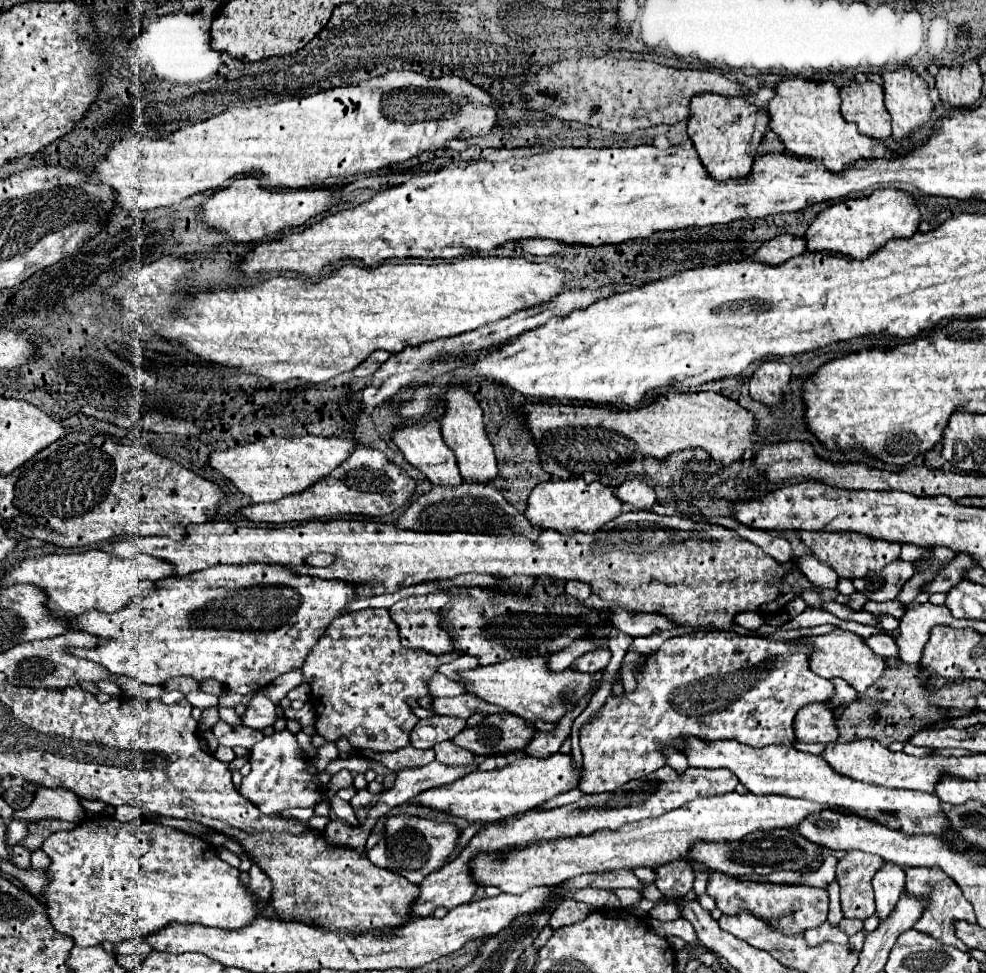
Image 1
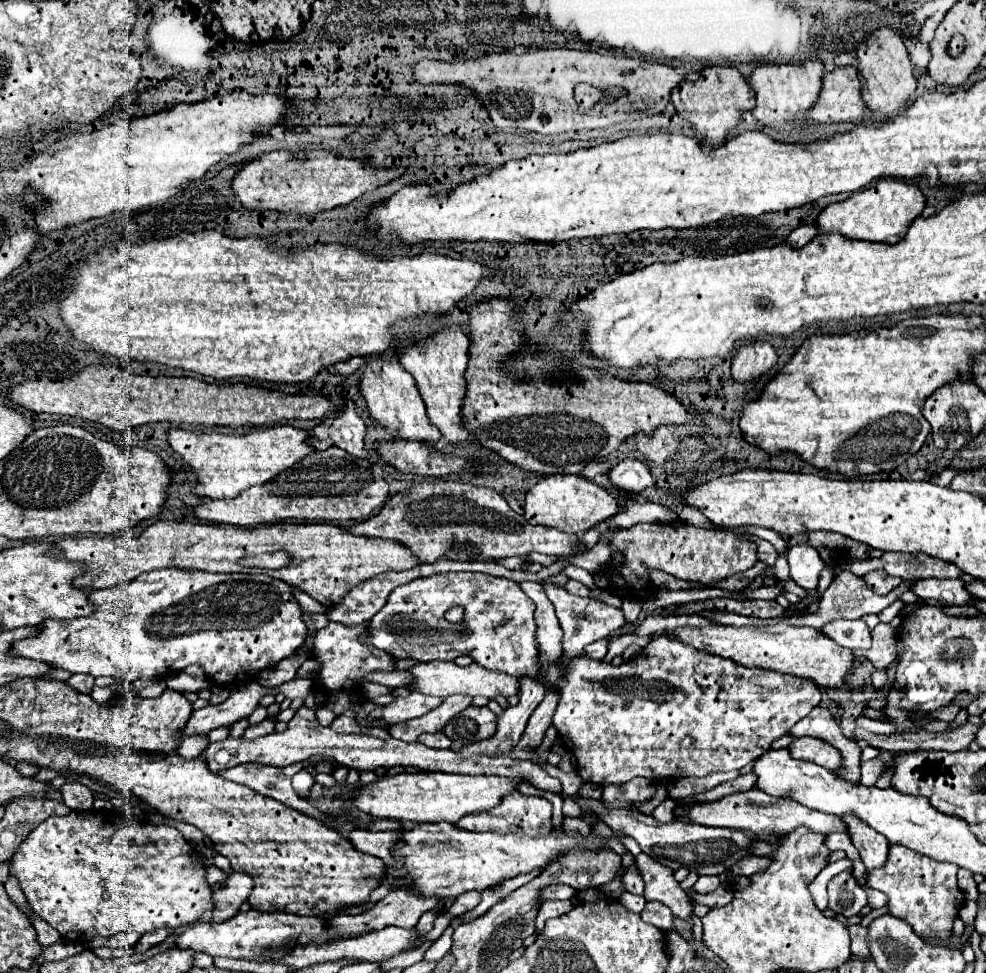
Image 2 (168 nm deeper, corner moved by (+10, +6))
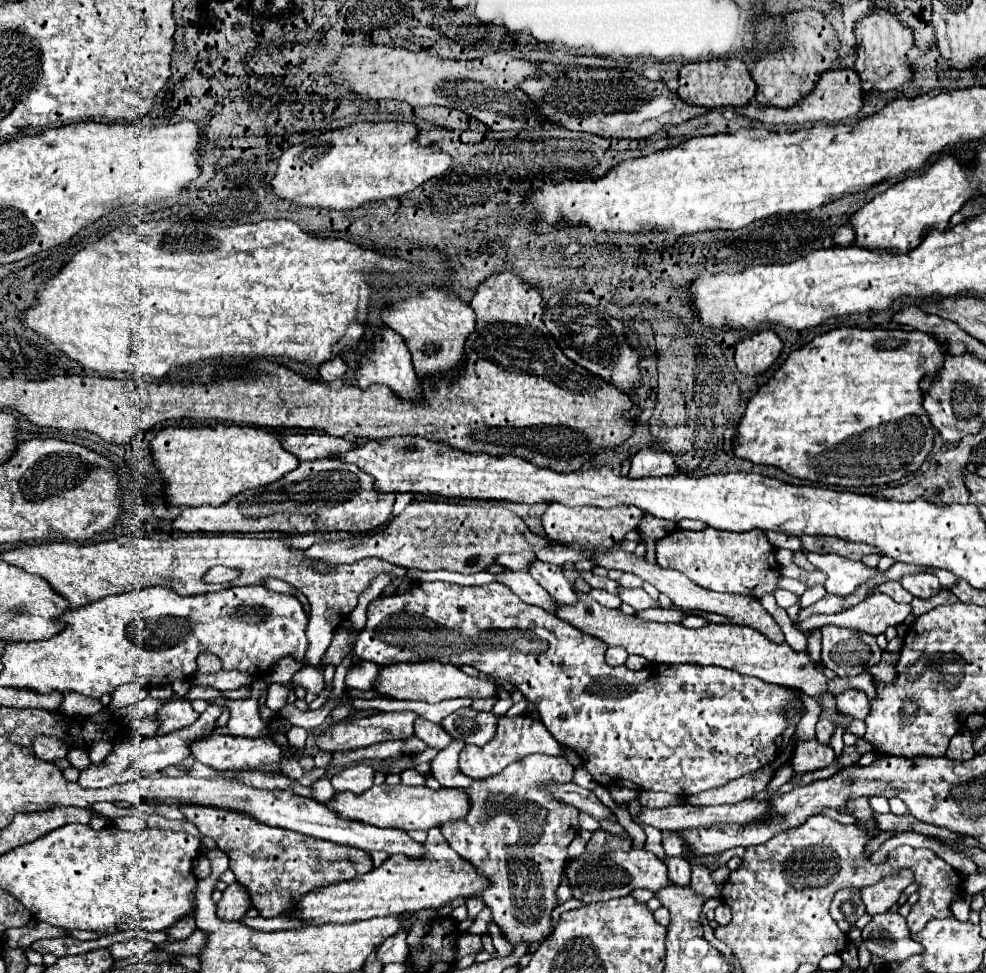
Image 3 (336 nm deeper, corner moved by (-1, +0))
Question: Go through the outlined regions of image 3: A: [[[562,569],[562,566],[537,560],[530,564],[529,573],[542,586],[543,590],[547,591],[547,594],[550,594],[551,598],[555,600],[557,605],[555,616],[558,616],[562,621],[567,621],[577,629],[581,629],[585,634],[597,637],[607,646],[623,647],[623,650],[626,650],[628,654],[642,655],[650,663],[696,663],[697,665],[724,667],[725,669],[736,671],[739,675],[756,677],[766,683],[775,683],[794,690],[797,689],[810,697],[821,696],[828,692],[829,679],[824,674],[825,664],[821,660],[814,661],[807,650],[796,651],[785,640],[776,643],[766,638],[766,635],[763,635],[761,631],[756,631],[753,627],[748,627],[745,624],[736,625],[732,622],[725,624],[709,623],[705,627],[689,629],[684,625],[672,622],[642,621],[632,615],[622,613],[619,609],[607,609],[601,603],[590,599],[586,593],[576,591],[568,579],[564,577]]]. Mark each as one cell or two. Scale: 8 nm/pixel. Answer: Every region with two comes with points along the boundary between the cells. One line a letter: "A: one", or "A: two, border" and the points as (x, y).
A: two, border (576, 591), (577, 600), (572, 605), (562, 605), (557, 601), (555, 602)

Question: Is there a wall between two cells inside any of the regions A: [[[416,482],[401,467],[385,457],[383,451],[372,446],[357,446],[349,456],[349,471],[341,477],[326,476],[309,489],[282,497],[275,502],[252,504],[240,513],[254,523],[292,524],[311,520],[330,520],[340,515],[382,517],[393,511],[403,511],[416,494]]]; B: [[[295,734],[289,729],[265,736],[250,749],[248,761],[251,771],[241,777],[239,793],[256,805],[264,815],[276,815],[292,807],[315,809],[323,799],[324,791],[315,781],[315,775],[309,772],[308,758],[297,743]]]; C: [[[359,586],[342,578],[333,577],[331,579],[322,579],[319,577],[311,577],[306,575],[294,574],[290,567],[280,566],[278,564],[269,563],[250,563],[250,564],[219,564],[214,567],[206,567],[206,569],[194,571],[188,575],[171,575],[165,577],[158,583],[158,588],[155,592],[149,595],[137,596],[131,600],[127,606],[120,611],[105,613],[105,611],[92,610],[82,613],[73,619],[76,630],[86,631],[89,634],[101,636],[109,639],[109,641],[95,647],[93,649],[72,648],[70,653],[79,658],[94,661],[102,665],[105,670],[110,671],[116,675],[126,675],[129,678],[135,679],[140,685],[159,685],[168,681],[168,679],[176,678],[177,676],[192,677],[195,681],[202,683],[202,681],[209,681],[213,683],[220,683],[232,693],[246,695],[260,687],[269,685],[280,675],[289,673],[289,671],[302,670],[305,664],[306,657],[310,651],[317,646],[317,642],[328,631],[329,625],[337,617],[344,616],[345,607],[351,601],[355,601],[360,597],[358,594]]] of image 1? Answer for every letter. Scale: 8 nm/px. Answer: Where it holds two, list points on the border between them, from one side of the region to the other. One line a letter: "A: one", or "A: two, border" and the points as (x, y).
A: one
B: one
C: one

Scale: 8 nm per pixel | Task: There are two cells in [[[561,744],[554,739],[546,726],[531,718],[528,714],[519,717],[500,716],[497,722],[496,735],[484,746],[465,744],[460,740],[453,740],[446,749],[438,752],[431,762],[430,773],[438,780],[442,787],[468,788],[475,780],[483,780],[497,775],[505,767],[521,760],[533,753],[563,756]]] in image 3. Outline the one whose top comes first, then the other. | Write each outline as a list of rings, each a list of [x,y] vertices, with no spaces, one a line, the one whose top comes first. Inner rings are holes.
[[[528,714],[519,717],[500,716],[496,735],[484,746],[465,744],[459,753],[459,772],[474,780],[483,780],[497,775],[505,767],[533,753],[563,756],[561,744],[554,739],[546,726]]]
[[[453,740],[446,749],[438,752],[431,762],[430,773],[442,787],[468,788],[475,783],[474,778],[459,772],[459,753],[464,745],[465,743],[460,740]]]

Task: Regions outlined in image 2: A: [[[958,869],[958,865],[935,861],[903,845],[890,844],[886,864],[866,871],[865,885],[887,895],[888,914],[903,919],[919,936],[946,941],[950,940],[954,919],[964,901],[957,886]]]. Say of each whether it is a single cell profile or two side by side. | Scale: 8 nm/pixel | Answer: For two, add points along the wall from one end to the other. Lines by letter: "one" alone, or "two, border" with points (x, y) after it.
A: one

